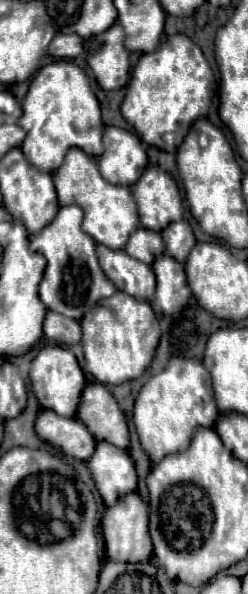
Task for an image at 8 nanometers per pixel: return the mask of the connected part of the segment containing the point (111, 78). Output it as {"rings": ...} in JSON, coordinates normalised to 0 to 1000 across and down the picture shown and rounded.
{"rings":[[[488,40],[343,67],[343,101],[415,152],[480,152],[520,135],[520,84],[496,77]]]}

